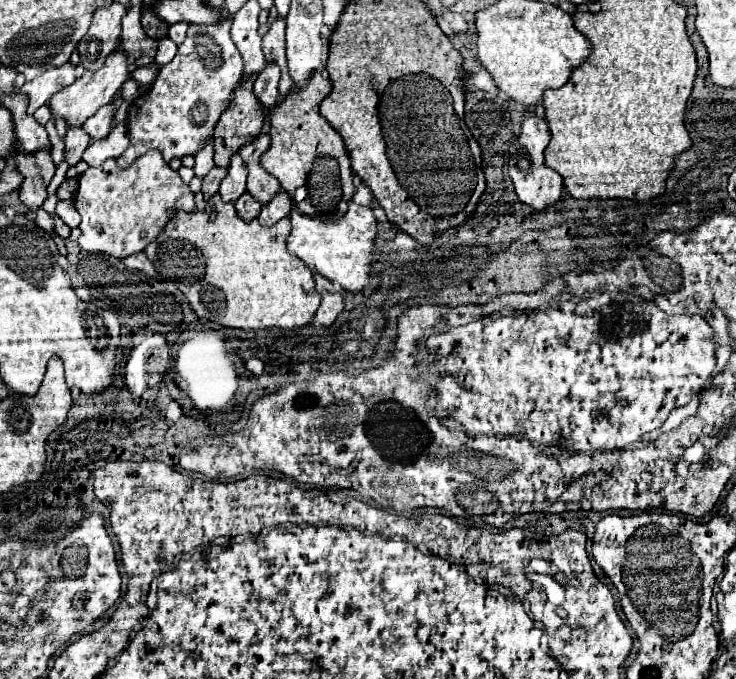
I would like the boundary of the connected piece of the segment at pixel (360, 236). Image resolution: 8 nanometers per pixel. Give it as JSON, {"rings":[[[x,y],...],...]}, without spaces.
{"rings":[[[349,202],[349,210],[345,216],[321,216],[307,218],[293,210],[289,216],[293,224],[293,232],[289,236],[287,248],[293,256],[305,262],[313,272],[319,272],[327,280],[339,284],[343,290],[357,294],[371,282],[371,264],[377,240],[377,220],[371,208]]]}

